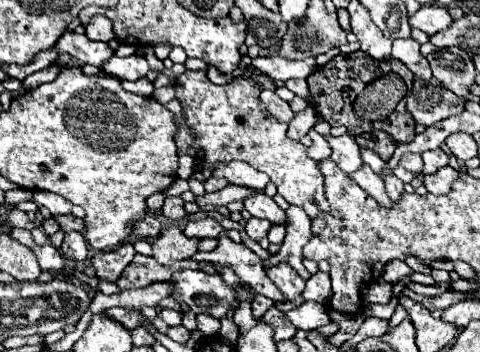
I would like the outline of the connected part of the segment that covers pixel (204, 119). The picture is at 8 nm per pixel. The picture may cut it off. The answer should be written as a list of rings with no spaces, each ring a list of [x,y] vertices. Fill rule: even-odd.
[[[186,70],[176,78],[176,98],[182,102],[190,130],[196,136],[192,154],[204,154],[204,168],[214,168],[216,162],[244,160],[256,170],[270,176],[278,194],[294,206],[302,206],[314,220],[326,208],[330,208],[324,196],[324,180],[318,162],[306,156],[306,146],[286,138],[286,124],[280,124],[270,116],[260,100],[260,86],[250,78],[234,78],[232,82],[218,86],[212,84],[206,72]]]

